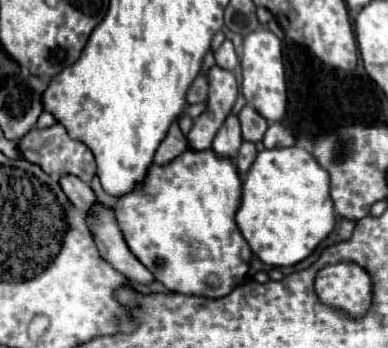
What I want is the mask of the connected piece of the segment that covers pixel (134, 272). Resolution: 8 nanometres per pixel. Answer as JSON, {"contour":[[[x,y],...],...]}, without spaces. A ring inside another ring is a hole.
{"contour":[[[96,202],[88,214],[88,228],[94,236],[100,256],[118,272],[140,284],[150,284],[154,280],[152,272],[144,264],[140,264],[140,260],[128,250],[112,208]]]}

